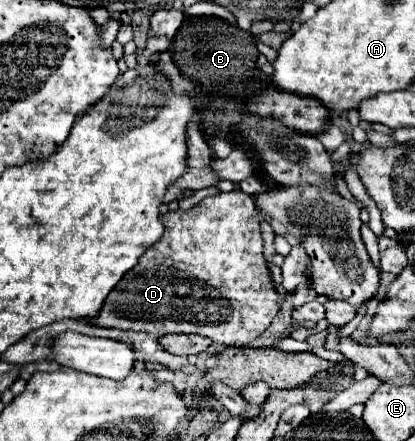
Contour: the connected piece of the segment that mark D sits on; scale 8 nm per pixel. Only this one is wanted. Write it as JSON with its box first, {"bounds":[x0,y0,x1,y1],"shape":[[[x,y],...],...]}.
{"bounds":[81,189,279,347],"shape":[[[239,189],[205,197],[191,209],[177,209],[161,215],[165,235],[145,251],[131,271],[107,295],[101,313],[81,319],[95,327],[113,327],[123,331],[145,331],[155,337],[167,333],[195,333],[225,345],[245,347],[253,343],[279,313],[279,293],[271,283],[271,273],[263,257],[263,239],[259,219],[251,197]]]}

